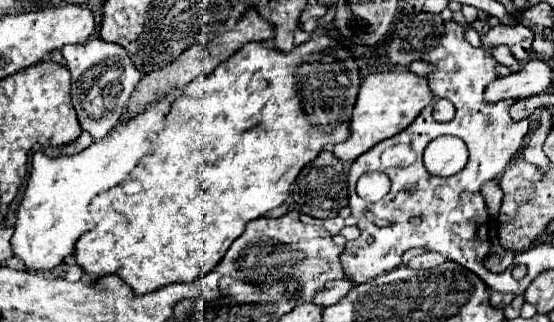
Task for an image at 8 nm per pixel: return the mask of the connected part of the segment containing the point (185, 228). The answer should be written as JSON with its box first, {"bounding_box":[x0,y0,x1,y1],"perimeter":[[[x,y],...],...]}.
{"bounding_box":[74,35,362,295],"perimeter":[[[316,35],[308,43],[292,49],[290,53],[266,49],[266,43],[244,45],[236,55],[228,57],[228,61],[224,61],[220,67],[216,67],[210,75],[190,81],[190,85],[184,87],[180,95],[176,95],[176,99],[170,105],[170,113],[164,119],[162,131],[158,131],[150,141],[150,153],[138,161],[136,169],[128,175],[126,181],[110,189],[108,193],[102,193],[96,199],[92,199],[90,215],[94,219],[94,227],[78,239],[76,251],[74,251],[76,263],[82,267],[82,271],[92,281],[98,281],[106,275],[122,277],[122,281],[126,285],[130,285],[130,289],[136,295],[152,293],[152,291],[166,287],[170,283],[192,283],[194,279],[206,275],[222,261],[222,257],[228,251],[228,247],[232,245],[232,241],[244,233],[244,227],[248,221],[266,215],[270,209],[280,207],[286,201],[292,181],[296,179],[300,169],[304,165],[308,165],[308,161],[312,161],[312,157],[316,157],[328,145],[332,147],[332,145],[348,139],[348,121],[350,121],[350,115],[352,115],[352,109],[356,103],[360,81],[362,79],[360,79],[356,59],[350,55],[350,51],[346,47],[342,47],[338,41],[334,41],[328,35]]]}

